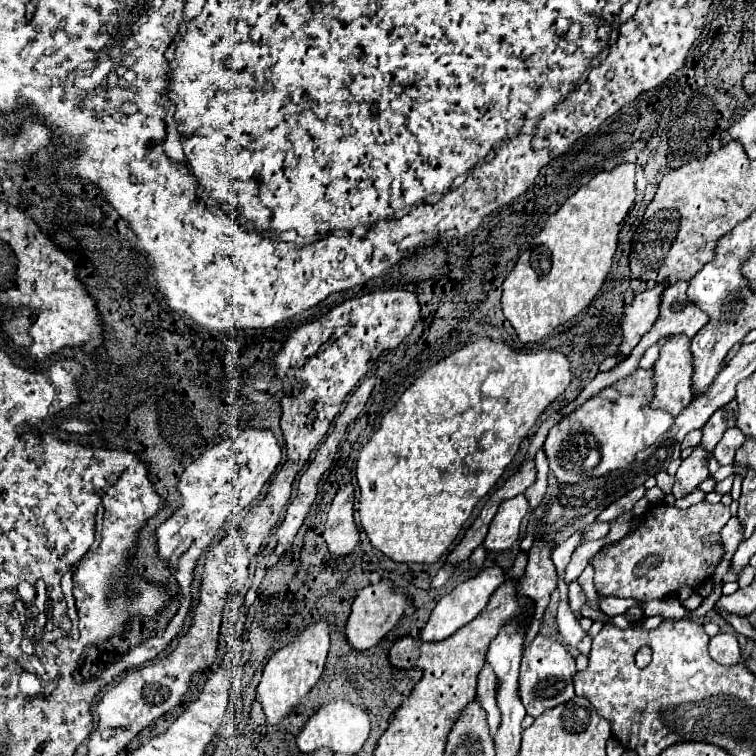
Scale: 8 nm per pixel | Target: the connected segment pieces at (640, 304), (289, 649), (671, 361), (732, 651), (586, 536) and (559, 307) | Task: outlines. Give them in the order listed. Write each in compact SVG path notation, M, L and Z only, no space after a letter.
M655 285L653 289L647 289L639 295L635 295L633 303L625 307L619 323L623 329L623 341L619 345L619 361L631 355L633 347L641 341L641 337L651 329L655 317L659 317L659 297L663 293L665 285Z
M317 621L297 633L291 643L277 649L267 665L263 667L261 681L257 685L257 699L263 705L263 711L267 715L269 723L279 723L285 715L291 713L291 709L309 693L309 689L319 681L325 665L325 657L329 651L329 627L325 621Z
M683 335L667 337L667 339L663 341L663 345L661 345L659 359L657 359L657 363L653 365L655 389L653 389L651 407L653 407L653 409L663 409L663 411L671 413L673 417L677 417L679 411L683 411L683 409L693 401L691 377L693 377L693 361L691 361L691 351L689 351L689 339L683 337Z
M719 633L719 635L711 637L709 655L721 665L741 663L741 651L739 651L737 637L735 635L727 635L727 633Z
M595 521L593 525L589 525L589 527L583 529L581 543L593 541L593 539L603 539L603 537L607 535L607 531L609 531L609 523L599 523L599 521Z
M621 163L611 171L597 173L587 185L579 187L579 191L571 195L559 207L557 213L553 213L547 219L545 227L533 239L531 247L519 257L519 261L503 281L503 297L501 297L503 313L523 343L541 341L555 327L567 323L571 317L575 317L591 303L591 299L601 289L611 269L613 253L617 249L617 237L633 201L635 201L635 165Z

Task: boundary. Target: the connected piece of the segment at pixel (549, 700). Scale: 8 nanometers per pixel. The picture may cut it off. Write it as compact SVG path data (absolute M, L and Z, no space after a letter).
M537 633L537 637L525 649L525 655L521 661L521 675L519 675L519 697L527 709L527 715L539 717L545 709L551 709L569 701L575 695L571 685L573 673L575 673L573 655L555 639Z

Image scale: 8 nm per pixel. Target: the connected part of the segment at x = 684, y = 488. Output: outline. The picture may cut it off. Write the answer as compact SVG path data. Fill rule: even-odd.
M695 447L695 451L691 453L691 457L687 457L681 467L675 473L675 483L673 483L673 497L685 497L691 491L697 489L697 485L701 481L705 481L709 477L707 471L707 451L703 447Z

